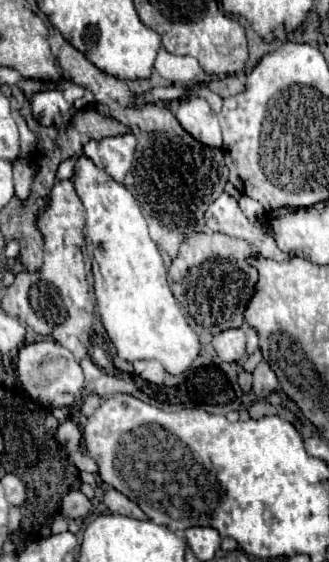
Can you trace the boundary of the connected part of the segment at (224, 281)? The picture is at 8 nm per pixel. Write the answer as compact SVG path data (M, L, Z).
M196 232L180 242L178 256L168 268L168 284L194 328L216 334L244 324L244 310L258 280L258 272L246 262L252 254L244 240L220 232Z

